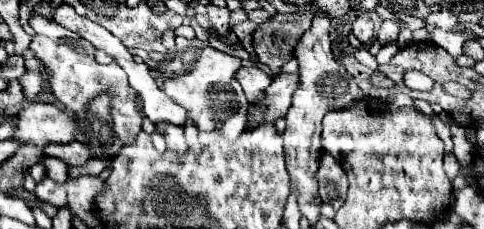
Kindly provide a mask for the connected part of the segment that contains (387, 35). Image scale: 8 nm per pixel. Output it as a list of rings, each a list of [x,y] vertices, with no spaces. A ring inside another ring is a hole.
[[[385,20],[385,22],[381,24],[381,28],[379,28],[377,40],[379,40],[381,44],[391,44],[391,42],[397,40],[397,36],[399,36],[399,26],[397,26],[393,20]]]

